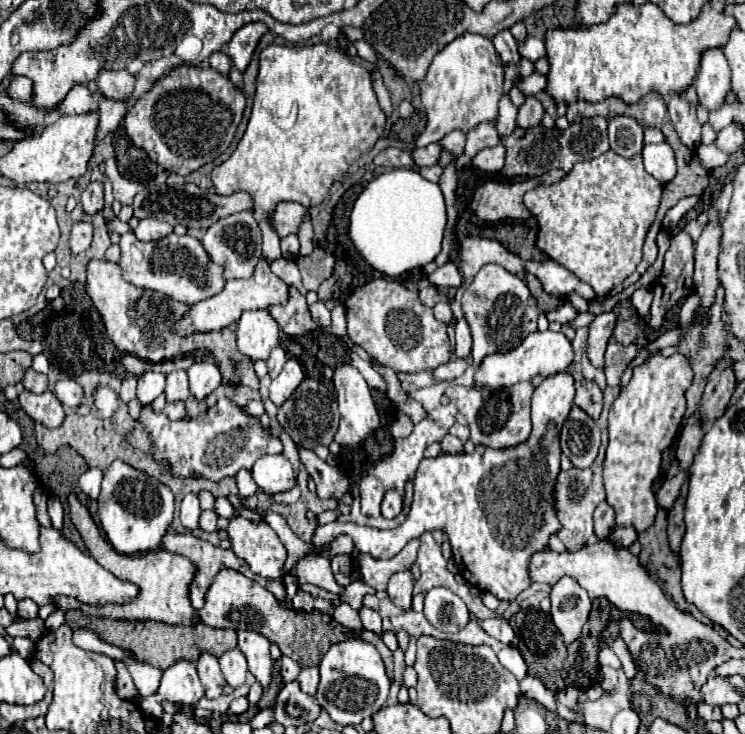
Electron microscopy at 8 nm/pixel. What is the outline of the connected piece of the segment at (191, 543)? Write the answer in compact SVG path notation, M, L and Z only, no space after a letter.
M167 531L161 547L167 549L169 553L177 553L187 557L193 565L195 565L195 577L191 581L191 589L187 593L187 597L191 597L191 605L195 605L195 609L201 609L205 603L205 591L211 585L213 577L217 575L219 569L239 569L243 575L247 577L257 577L249 571L249 565L235 557L233 551L225 551L221 547L215 547L203 539L197 539L193 535L179 535L173 531Z

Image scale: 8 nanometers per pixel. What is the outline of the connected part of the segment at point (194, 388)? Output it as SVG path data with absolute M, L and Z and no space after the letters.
M195 363L187 369L189 375L189 387L195 399L203 401L211 391L215 391L221 385L221 373L219 373L219 365L215 363Z

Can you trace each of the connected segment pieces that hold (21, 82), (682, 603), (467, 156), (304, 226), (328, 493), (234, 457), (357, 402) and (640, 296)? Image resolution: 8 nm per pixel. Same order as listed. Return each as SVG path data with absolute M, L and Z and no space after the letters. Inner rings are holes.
M15 77L9 85L9 95L21 101L29 101L31 97L31 81L27 77Z
M659 507L655 523L651 525L651 529L643 531L639 535L639 541L643 545L643 551L639 555L639 561L657 575L657 579L663 583L663 589L671 595L671 599L677 603L677 607L681 611L693 613L695 617L699 615L699 611L689 605L681 593L681 561L679 555L669 547L669 539L667 539L667 511L663 507Z
M483 123L483 125L477 125L475 129L469 129L467 131L467 147L465 147L465 153L455 161L457 163L457 169L463 169L467 165L471 165L471 157L485 149L485 147L495 147L499 143L499 133L495 129L493 123Z
M303 217L301 227L299 227L299 241L301 241L301 255L309 255L313 251L313 227L311 227L311 219Z
M297 447L301 463L305 465L311 479L317 483L319 497L335 497L339 499L339 489L347 489L350 485L349 477L339 467L329 467L323 459L315 455L311 449Z
M229 399L217 401L205 413L195 419L171 421L163 411L155 413L151 405L145 405L137 423L147 429L153 443L153 459L163 463L173 477L205 477L209 481L221 481L225 477L237 475L241 467L251 469L253 463L267 453L281 453L281 441L273 437L267 429L259 425L255 417L243 415L241 409ZM223 435L223 439L221 439Z
M343 363L343 365L335 367L333 385L337 391L337 401L339 401L339 411L341 411L341 425L339 425L339 431L335 435L335 441L339 445L345 445L345 447L355 447L355 445L363 443L363 439L379 427L379 413L375 409L371 391L369 391L363 375L351 363Z
M641 287L641 289L637 289L637 291L633 293L633 297L631 297L631 303L633 303L633 307L637 309L637 313L639 313L639 317L641 317L643 321L647 321L647 317L649 317L651 299L653 299L651 287Z

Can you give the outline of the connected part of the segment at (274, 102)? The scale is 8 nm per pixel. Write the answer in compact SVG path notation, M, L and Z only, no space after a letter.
M273 43L261 51L253 113L247 131L233 155L213 169L213 183L219 195L247 191L253 197L253 215L263 231L263 257L267 261L281 259L279 237L267 223L269 211L273 211L279 201L293 201L306 208L319 205L349 165L359 155L373 149L383 133L385 119L387 115L379 107L377 95L371 87L371 73L351 61L351 57L347 57L341 49L327 43L309 47L287 47Z

